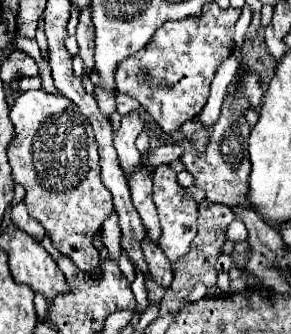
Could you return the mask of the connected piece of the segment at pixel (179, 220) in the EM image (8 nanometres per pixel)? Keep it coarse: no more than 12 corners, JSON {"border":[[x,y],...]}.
{"border":[[167,164],[153,172],[159,246],[171,266],[191,248],[197,202]]}

